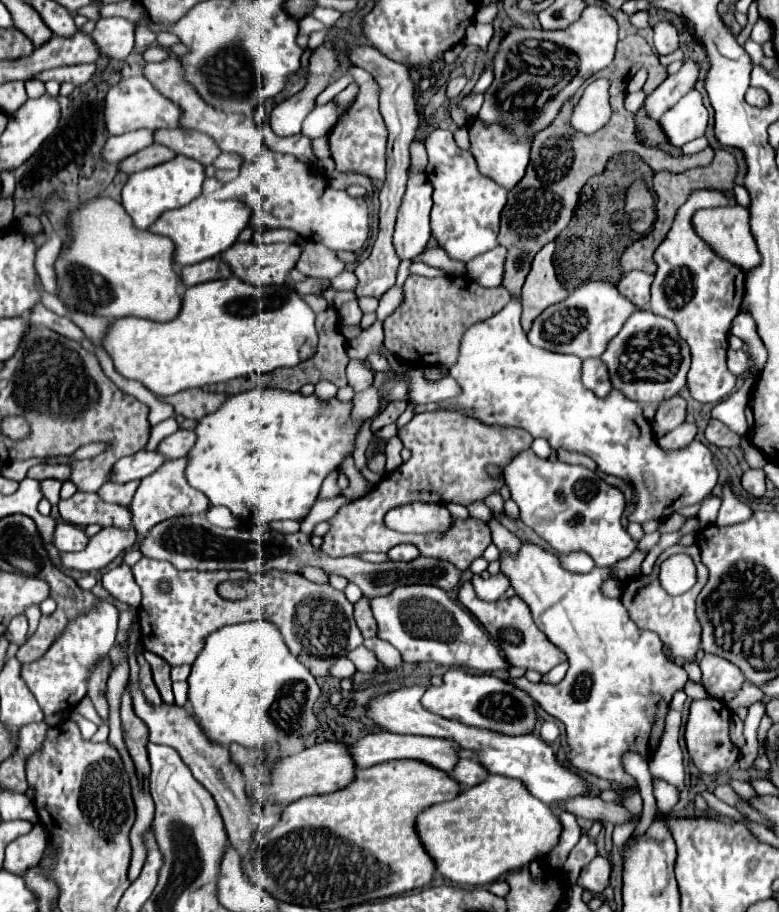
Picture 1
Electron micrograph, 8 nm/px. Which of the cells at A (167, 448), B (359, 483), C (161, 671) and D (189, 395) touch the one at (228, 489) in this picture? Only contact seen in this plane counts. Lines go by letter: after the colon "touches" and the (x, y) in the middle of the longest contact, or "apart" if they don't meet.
A: touches (192, 443)
B: touches (342, 459)
C: apart
D: touches (216, 409)

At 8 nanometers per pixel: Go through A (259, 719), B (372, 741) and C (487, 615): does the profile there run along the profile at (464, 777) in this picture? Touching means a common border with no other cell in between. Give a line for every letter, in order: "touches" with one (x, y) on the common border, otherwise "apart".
A: apart
B: touches (453, 766)
C: apart

